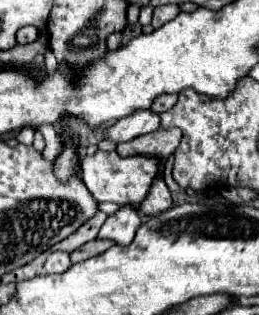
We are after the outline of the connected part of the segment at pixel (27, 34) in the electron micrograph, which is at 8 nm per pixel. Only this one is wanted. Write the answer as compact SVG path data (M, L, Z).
M24 26L24 28L18 30L18 36L16 38L18 38L18 44L30 44L30 42L34 42L38 38L38 28Z

